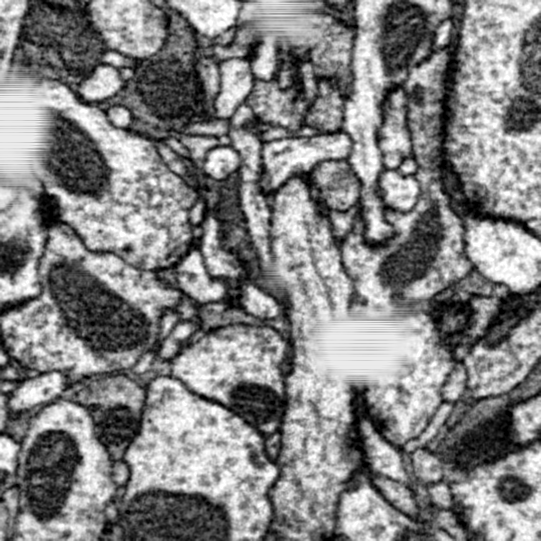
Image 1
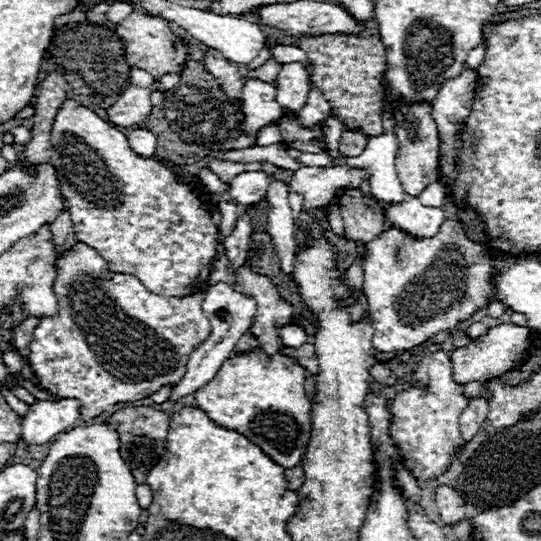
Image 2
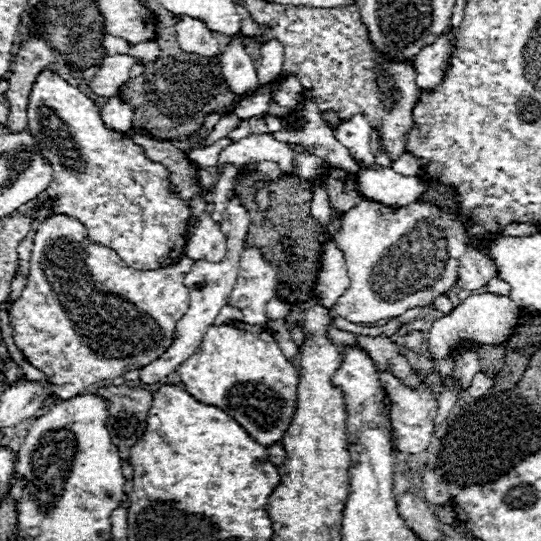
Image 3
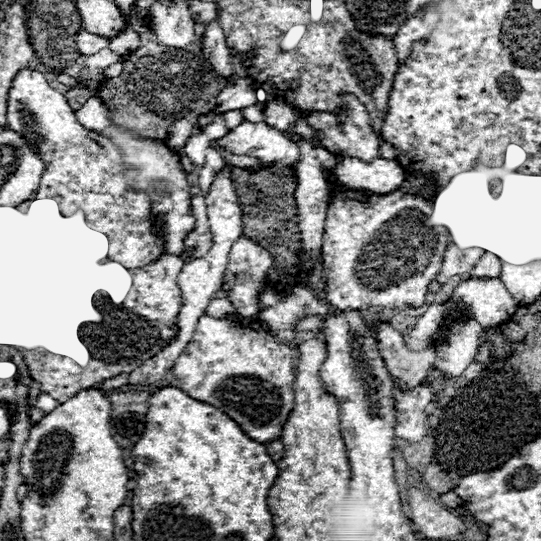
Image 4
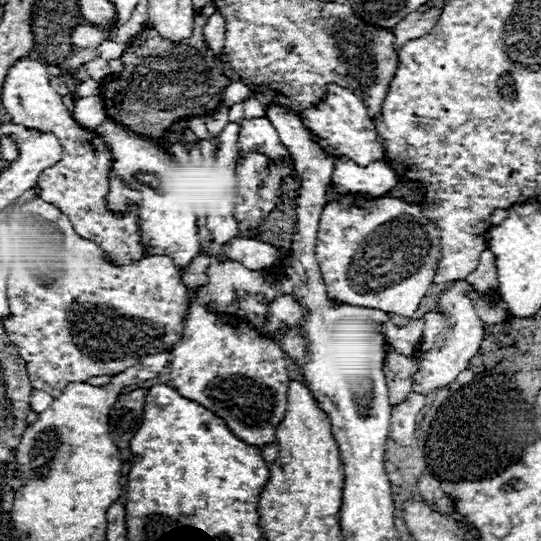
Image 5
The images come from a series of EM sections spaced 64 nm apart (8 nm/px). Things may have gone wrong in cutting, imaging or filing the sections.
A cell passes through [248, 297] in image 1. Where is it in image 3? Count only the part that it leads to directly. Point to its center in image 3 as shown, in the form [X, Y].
[277, 309]

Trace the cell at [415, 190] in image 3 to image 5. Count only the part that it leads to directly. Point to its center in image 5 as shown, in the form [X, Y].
[378, 178]

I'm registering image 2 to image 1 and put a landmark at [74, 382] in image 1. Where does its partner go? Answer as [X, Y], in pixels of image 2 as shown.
[95, 408]

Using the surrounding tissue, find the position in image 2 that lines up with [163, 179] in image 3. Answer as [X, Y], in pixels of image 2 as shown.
[186, 205]

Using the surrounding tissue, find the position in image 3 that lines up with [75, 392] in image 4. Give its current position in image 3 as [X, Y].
[81, 390]

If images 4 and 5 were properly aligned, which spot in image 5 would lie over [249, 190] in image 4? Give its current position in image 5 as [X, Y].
[245, 189]

